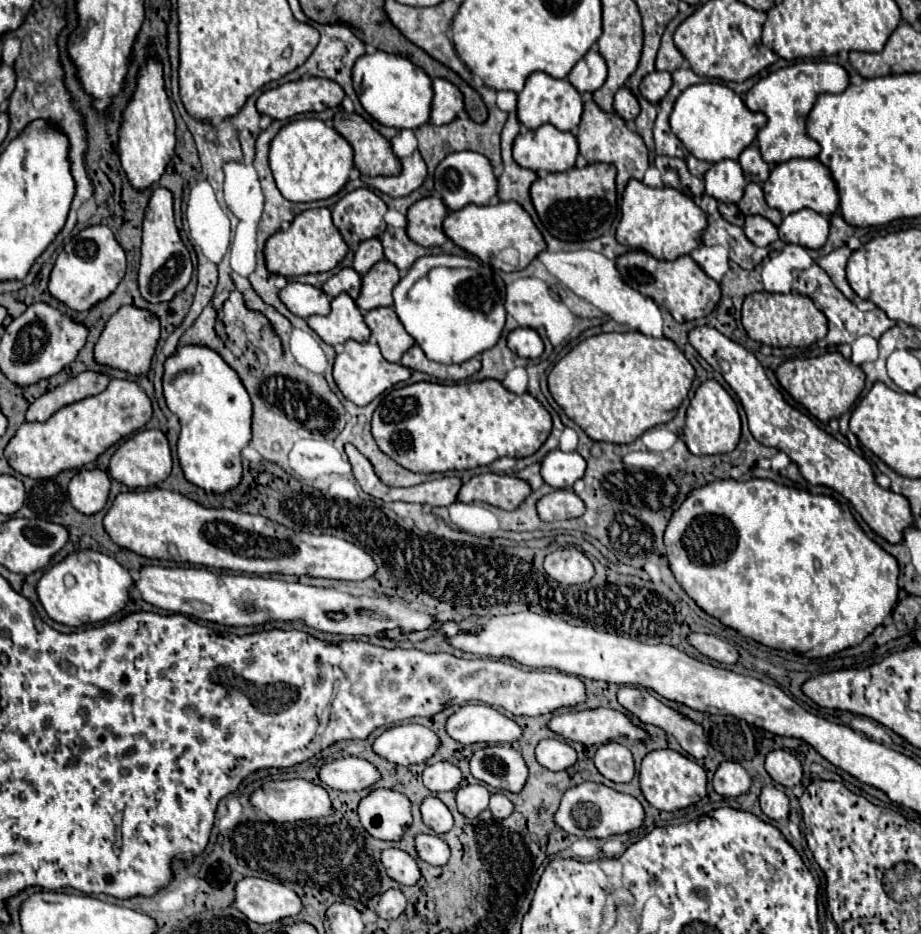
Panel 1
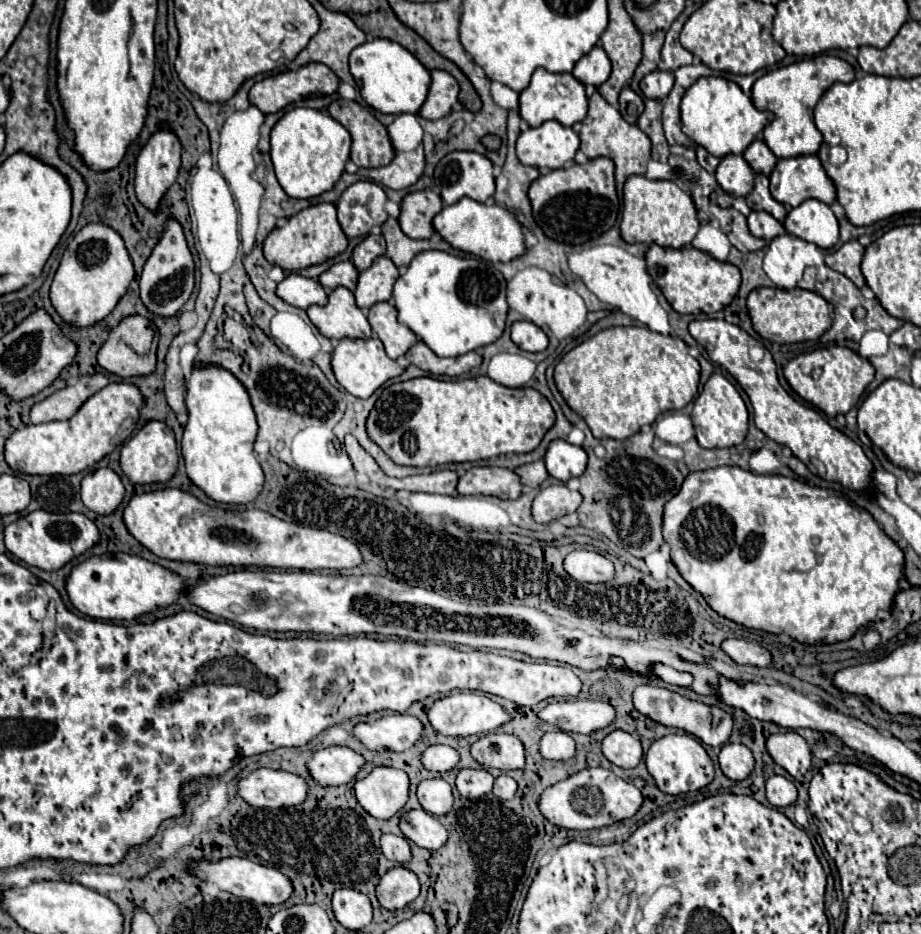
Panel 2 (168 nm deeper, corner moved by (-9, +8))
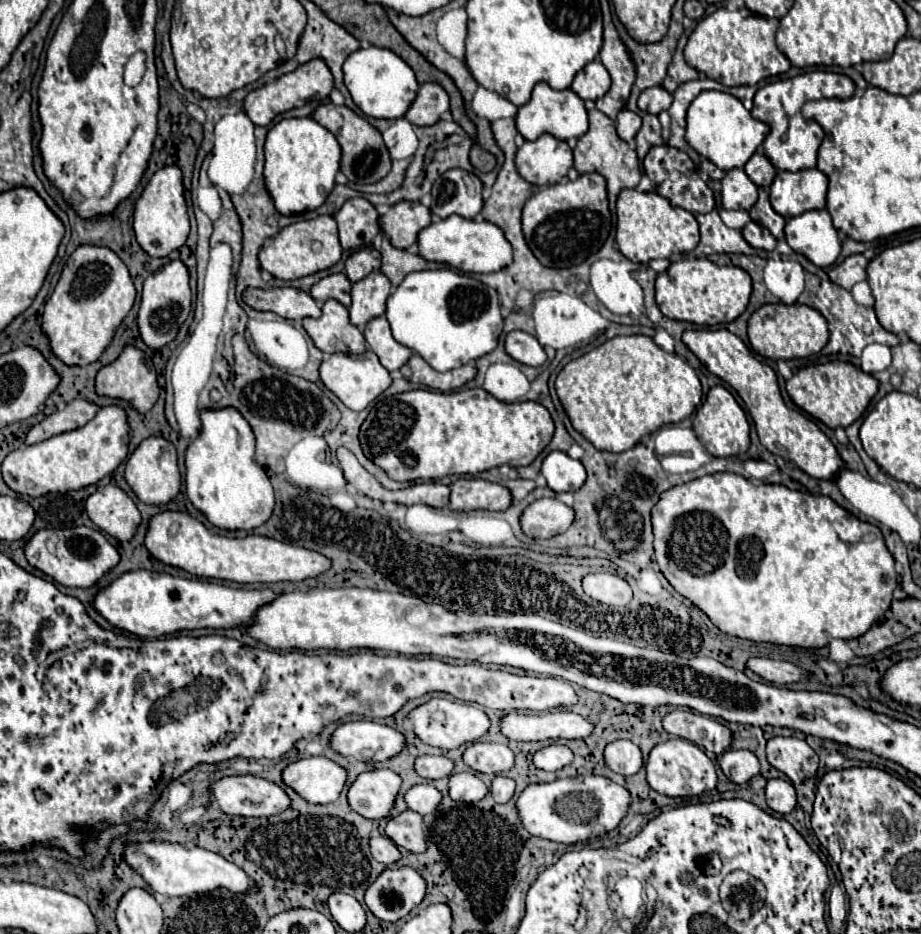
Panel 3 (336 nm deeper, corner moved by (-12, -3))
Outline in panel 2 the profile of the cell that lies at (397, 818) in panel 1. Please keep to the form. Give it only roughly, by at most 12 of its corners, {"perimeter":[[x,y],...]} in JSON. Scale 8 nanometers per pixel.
{"perimeter":[[376,766],[356,780],[358,804],[388,820],[408,800],[408,776]]}

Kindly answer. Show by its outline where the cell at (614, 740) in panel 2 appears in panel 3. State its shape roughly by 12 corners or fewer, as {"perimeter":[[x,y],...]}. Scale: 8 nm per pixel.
{"perimeter":[[627,739],[605,747],[605,763],[619,775],[643,767],[641,749]]}

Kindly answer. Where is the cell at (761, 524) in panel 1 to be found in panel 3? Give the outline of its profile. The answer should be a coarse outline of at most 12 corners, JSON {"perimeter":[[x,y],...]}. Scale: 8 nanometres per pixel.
{"perimeter":[[705,475],[655,561],[727,635],[821,649],[883,619],[879,527]]}

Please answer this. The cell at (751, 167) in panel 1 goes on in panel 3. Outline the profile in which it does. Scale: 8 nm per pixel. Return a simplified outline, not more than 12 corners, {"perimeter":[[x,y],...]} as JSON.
{"perimeter":[[763,153],[745,165],[749,179],[769,189],[777,169]]}

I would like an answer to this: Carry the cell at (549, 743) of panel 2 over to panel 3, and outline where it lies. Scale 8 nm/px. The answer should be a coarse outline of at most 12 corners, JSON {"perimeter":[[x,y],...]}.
{"perimeter":[[563,743],[539,749],[533,763],[543,771],[559,771],[573,761]]}

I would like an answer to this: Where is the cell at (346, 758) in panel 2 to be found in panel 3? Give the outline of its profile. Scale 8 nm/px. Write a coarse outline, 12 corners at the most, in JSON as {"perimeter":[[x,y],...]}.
{"perimeter":[[327,757],[291,763],[283,781],[305,801],[337,801],[347,771]]}

